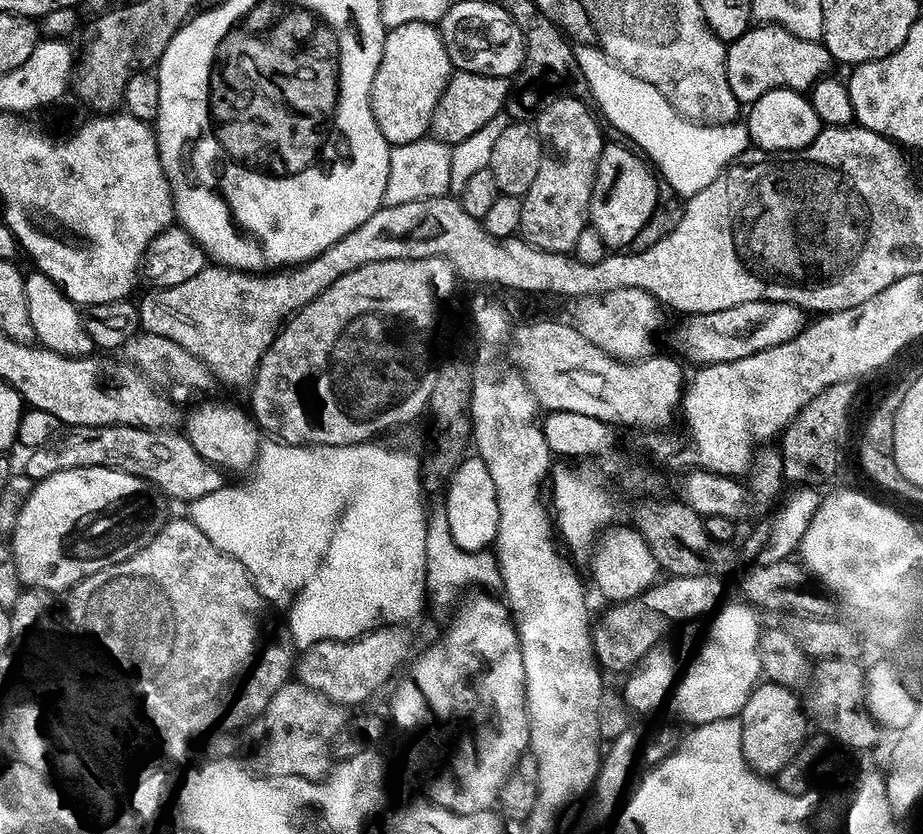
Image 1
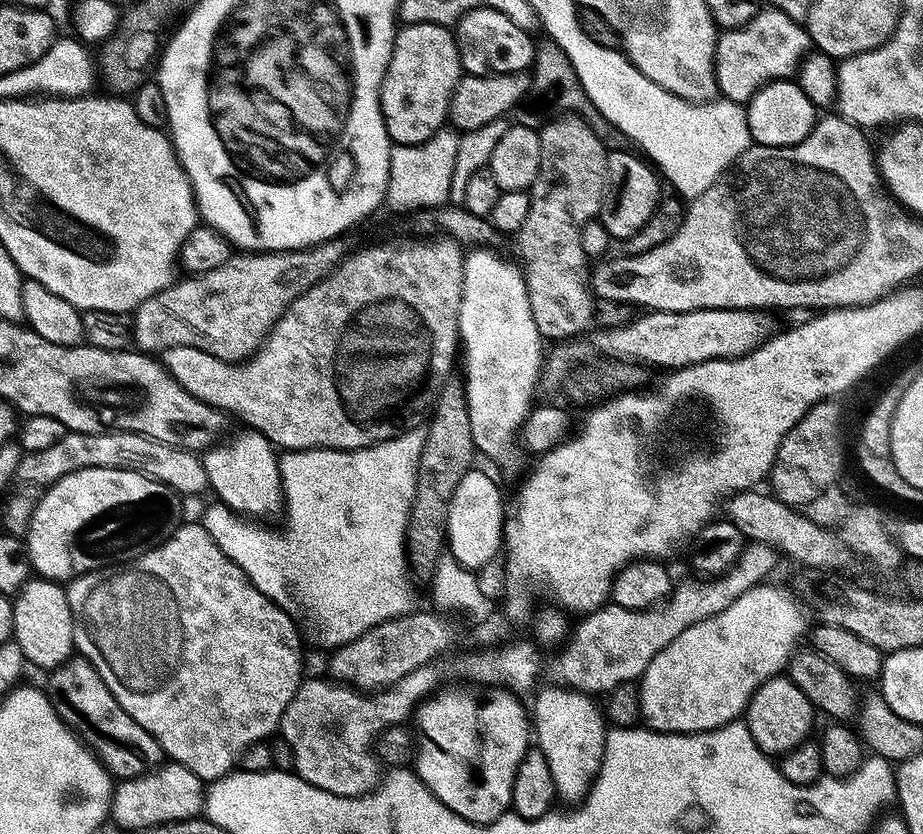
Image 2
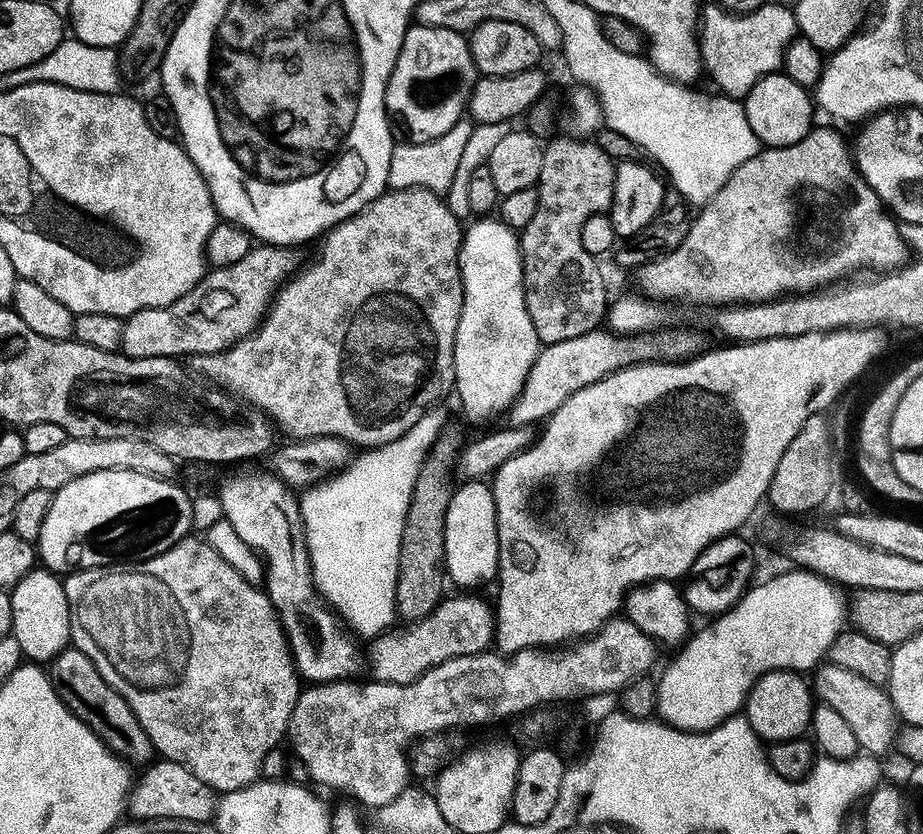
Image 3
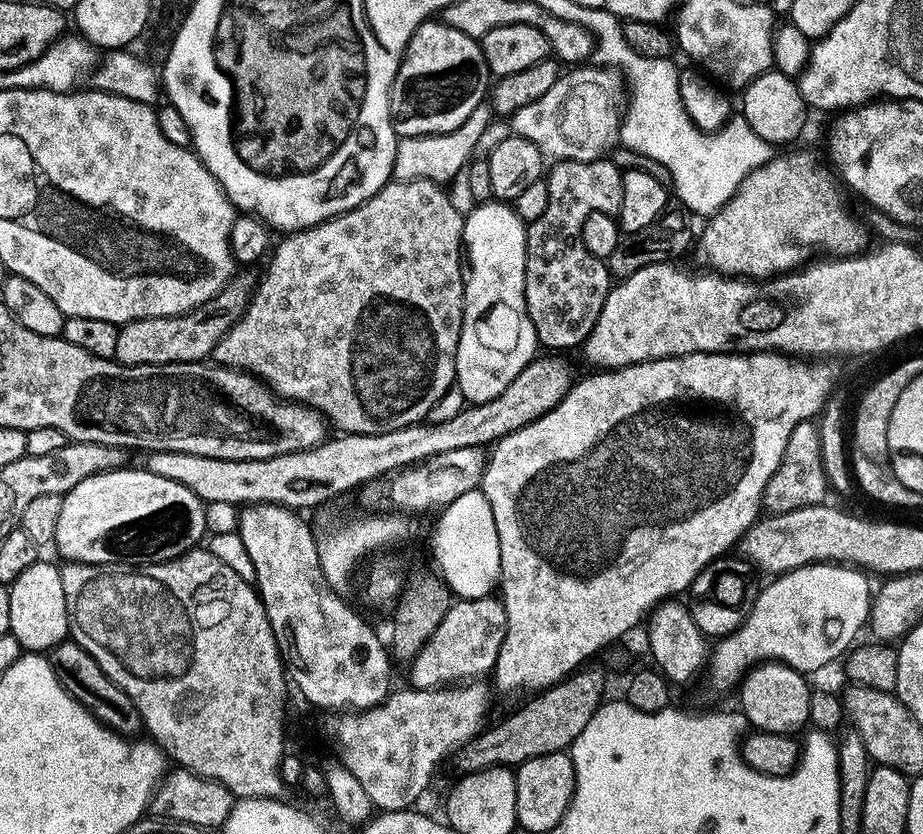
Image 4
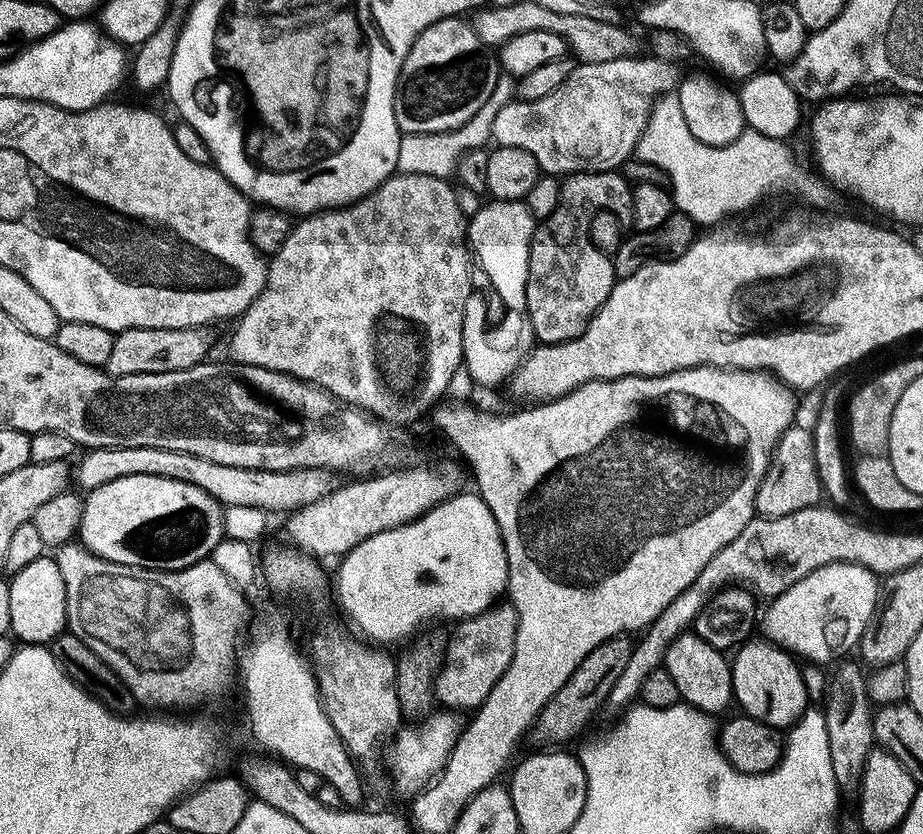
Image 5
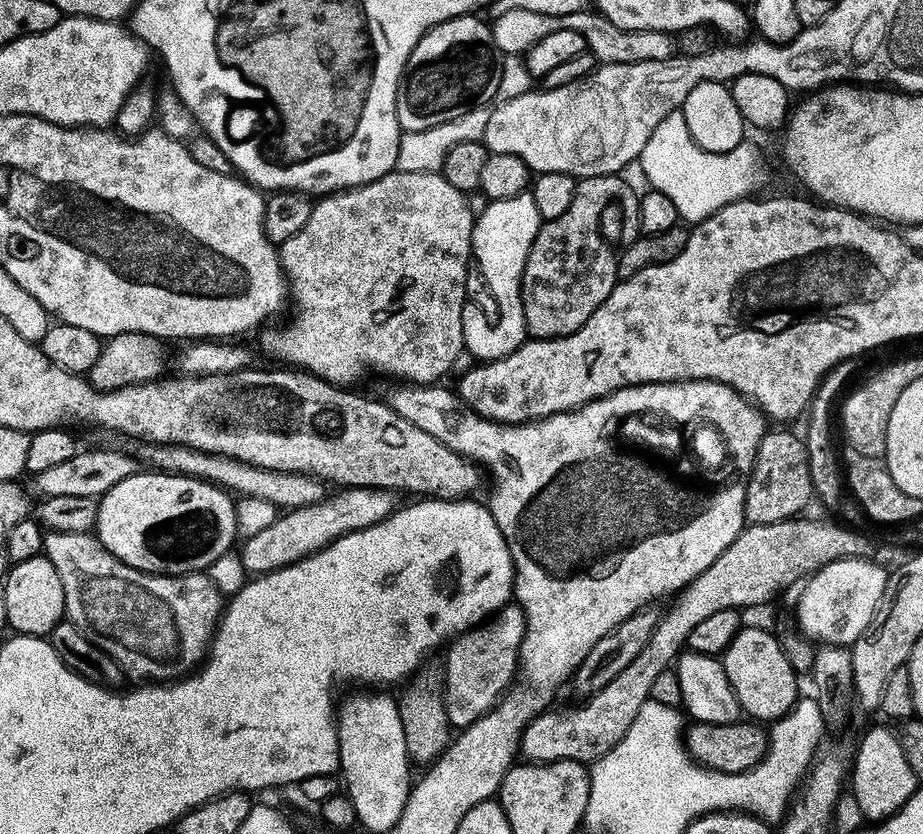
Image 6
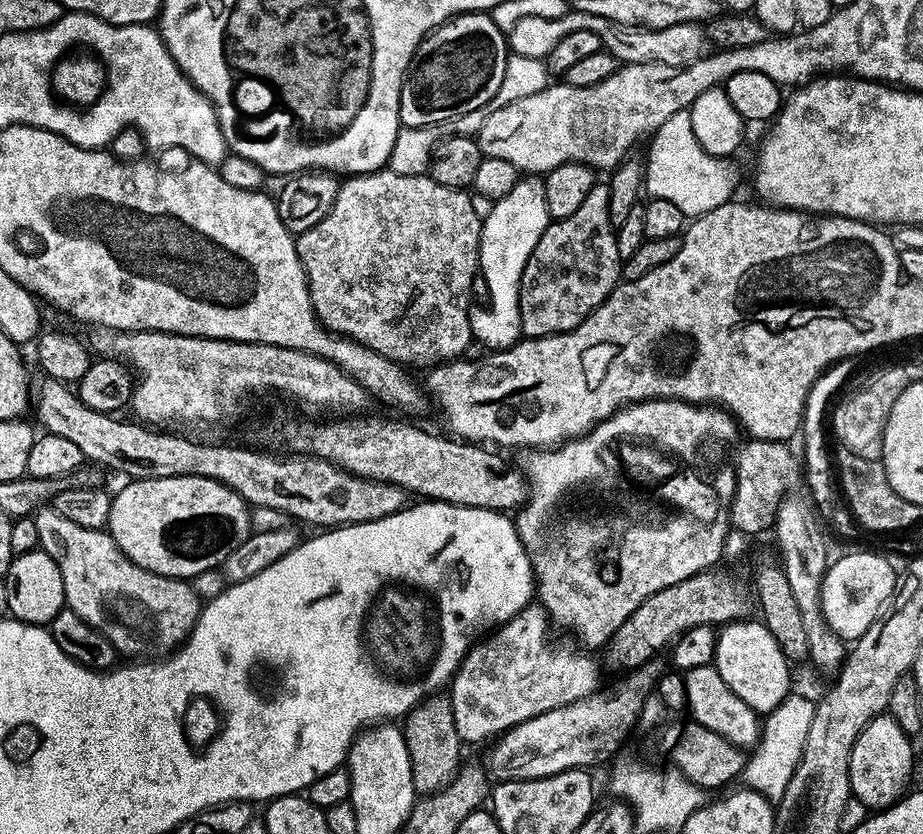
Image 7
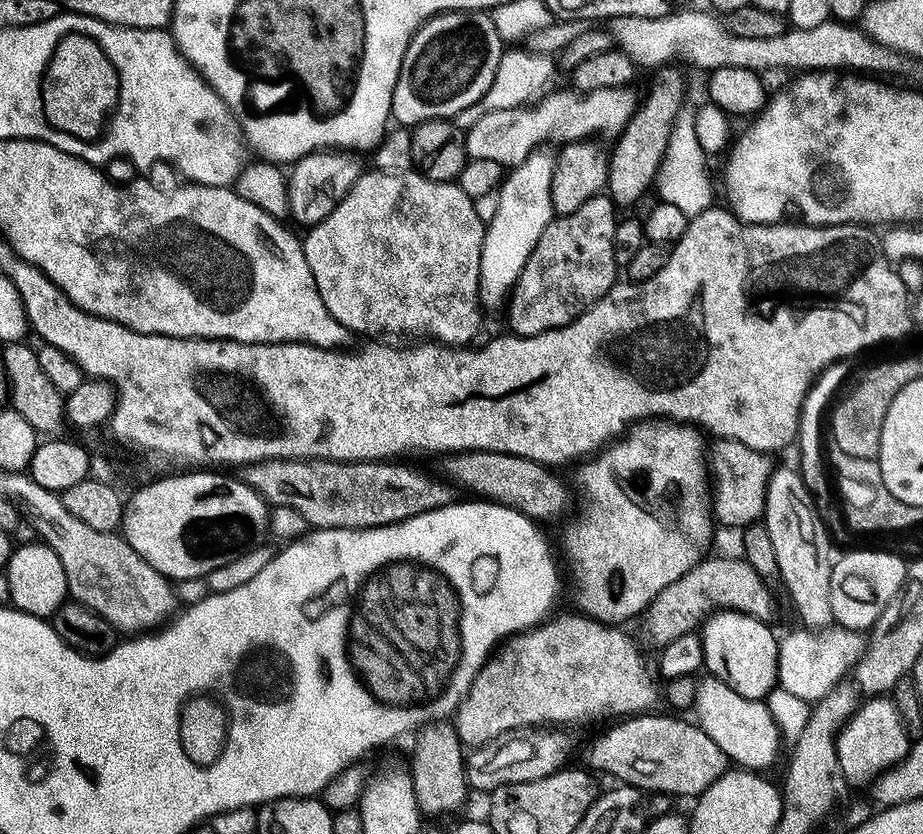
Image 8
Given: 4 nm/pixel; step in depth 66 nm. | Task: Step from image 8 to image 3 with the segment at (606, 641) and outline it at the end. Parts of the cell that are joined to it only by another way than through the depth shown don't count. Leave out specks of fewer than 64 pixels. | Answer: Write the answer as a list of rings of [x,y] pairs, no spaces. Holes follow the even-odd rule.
[[[476,594],[460,595],[464,596],[449,595],[430,615],[400,626],[404,628],[381,631],[368,648],[368,660],[366,656],[371,679],[381,684],[409,684],[450,658],[489,651],[496,635],[493,605],[480,596],[472,596]]]

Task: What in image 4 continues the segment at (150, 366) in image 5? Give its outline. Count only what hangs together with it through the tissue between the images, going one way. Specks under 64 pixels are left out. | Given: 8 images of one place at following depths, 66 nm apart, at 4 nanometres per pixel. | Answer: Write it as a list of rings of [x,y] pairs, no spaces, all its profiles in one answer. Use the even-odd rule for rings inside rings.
[[[234,278],[210,302],[193,312],[166,318],[142,318],[123,325],[118,334],[118,348],[115,359],[129,366],[143,364],[195,364],[211,357],[216,343],[237,324],[248,308],[250,284],[241,278]]]

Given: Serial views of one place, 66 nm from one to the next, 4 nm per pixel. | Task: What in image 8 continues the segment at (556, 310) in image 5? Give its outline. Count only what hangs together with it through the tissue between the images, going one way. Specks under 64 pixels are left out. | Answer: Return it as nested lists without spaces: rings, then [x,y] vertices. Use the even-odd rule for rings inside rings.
[[[601,194],[590,198],[574,210],[574,214],[556,216],[542,230],[542,238],[534,246],[530,258],[526,258],[526,266],[522,266],[522,274],[516,279],[516,285],[506,301],[508,324],[518,336],[537,336],[555,328],[565,328],[574,322],[587,308],[594,306],[617,283],[618,267],[615,262],[614,234],[618,223],[618,209],[612,197]]]

